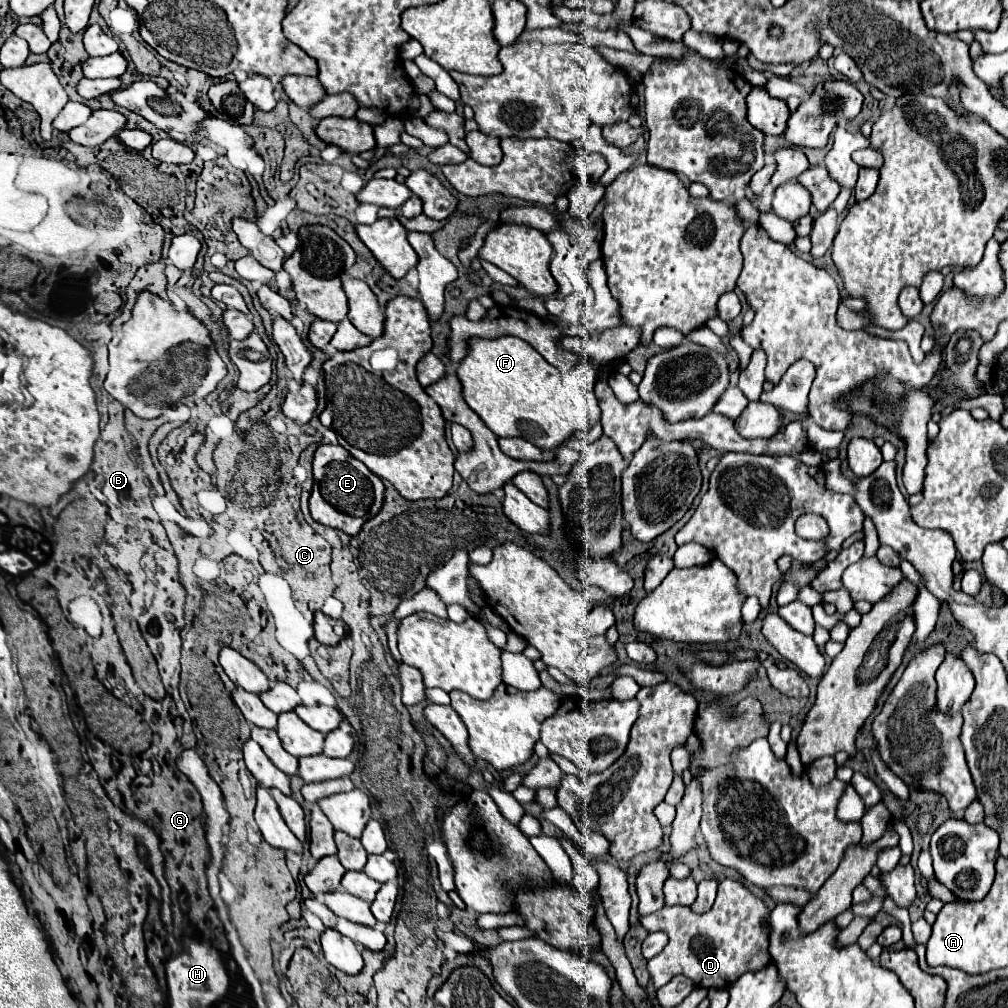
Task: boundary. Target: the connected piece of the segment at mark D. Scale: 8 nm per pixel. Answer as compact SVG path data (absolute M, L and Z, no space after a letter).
M725 879L719 883L717 899L707 913L699 915L699 913L693 913L691 907L681 907L681 905L663 907L661 911L655 911L655 913L643 917L643 927L649 933L663 931L669 935L667 947L657 957L649 959L649 963L647 963L647 971L651 975L655 989L669 983L669 979L675 975L689 977L697 987L705 987L705 989L711 989L711 987L723 989L725 987L727 989L743 973L761 971L771 961L771 955L769 955L769 935L771 935L771 931L769 931L769 907L765 905L763 899L753 895L743 883L733 881L733 879Z

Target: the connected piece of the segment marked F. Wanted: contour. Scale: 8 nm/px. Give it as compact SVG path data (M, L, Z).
M513 337L469 339L469 341L467 341L467 355L465 355L465 359L459 363L459 367L457 367L455 373L457 373L459 381L461 381L461 393L463 393L465 403L467 403L467 405L481 417L481 421L483 421L483 423L485 423L497 437L521 437L521 439L525 439L525 441L537 445L539 449L553 449L553 447L565 443L565 439L567 439L569 435L572 435L577 429L585 427L589 430L601 418L601 410L594 394L595 385L593 385L593 389L587 389L587 387L577 385L577 381L565 381L564 379L561 379L559 371L557 371L553 365L549 365L549 363L547 363L547 361L545 361L545 359L543 359L543 357L529 345L529 343L525 343L523 339L513 339Z

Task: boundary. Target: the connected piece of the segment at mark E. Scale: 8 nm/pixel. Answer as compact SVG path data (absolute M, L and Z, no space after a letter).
M319 445L313 457L313 489L309 497L311 517L325 525L355 537L363 523L375 517L385 503L385 485L361 461L357 461L341 445Z

